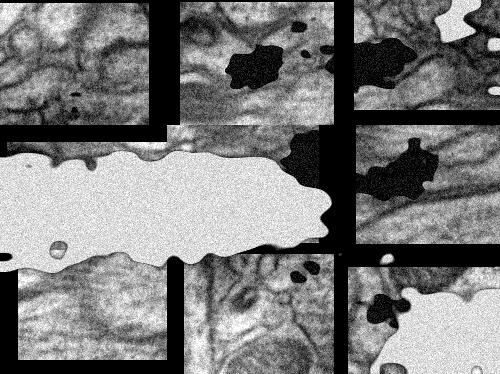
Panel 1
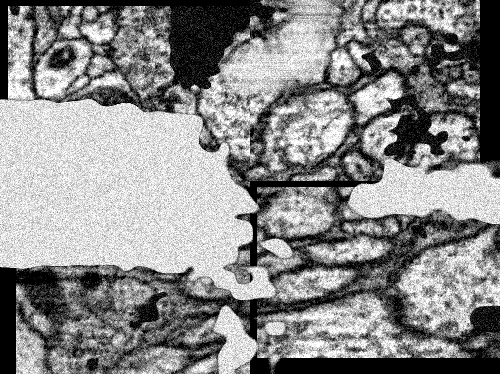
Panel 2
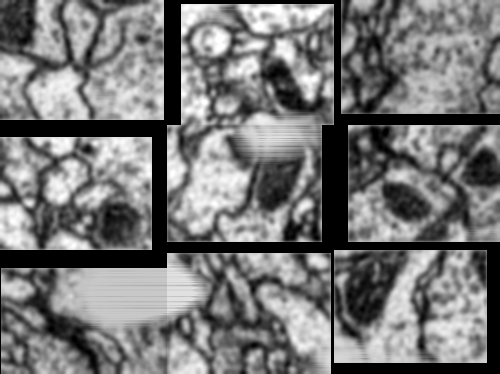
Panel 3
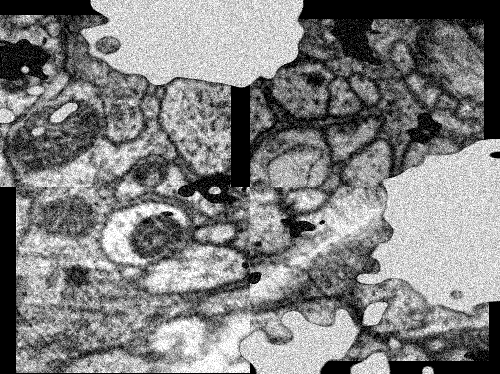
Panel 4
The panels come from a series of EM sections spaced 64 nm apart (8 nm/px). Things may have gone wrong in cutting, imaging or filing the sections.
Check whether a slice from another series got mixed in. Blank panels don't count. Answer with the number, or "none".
3

